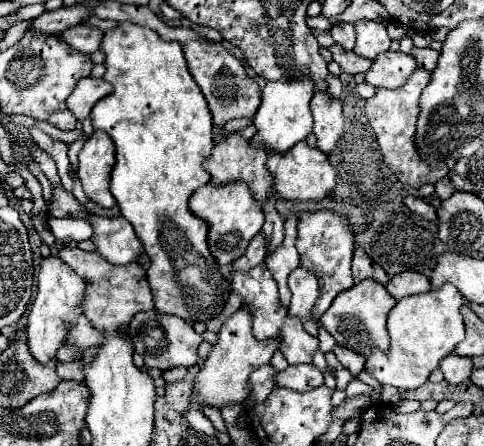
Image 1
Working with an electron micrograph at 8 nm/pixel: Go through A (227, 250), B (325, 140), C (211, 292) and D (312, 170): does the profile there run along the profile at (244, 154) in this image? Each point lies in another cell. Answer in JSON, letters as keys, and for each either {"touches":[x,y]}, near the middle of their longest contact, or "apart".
{"A":{"touches":[241,183]},"B":"apart","C":{"touches":[205,168]},"D":{"touches":[269,173]}}

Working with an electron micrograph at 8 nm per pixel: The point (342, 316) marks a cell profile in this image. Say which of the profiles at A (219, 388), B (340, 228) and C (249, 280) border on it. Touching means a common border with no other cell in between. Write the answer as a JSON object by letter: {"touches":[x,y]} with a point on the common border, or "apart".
{"A":"apart","B":{"touches":[334,298]},"C":"apart"}

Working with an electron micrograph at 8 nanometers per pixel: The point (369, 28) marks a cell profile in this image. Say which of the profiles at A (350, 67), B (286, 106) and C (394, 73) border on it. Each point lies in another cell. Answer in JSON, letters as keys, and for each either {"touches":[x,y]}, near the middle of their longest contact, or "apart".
{"A":{"touches":[361,56]},"B":"apart","C":{"touches":[380,52]}}

